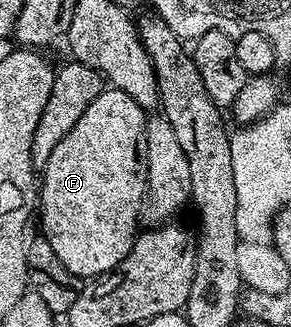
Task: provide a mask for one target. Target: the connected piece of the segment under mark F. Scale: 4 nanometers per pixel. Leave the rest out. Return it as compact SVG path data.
M111 86L105 87L104 92L98 94L98 98L94 98L94 102L90 102L90 106L86 106L86 114L82 114L82 118L78 118L78 122L74 122L74 130L70 130L70 134L66 134L66 138L62 138L62 142L58 142L58 146L54 146L54 154L50 154L50 162L46 162L46 166L42 170L42 179L38 184L38 220L40 216L40 224L44 227L42 235L53 247L54 254L58 256L62 266L76 277L91 278L100 276L104 272L111 272L132 253L132 243L136 241L138 235L136 224L138 225L140 220L140 210L144 207L144 192L148 188L147 125L145 109L140 108L138 102L134 102L134 98L130 98L130 94Z

